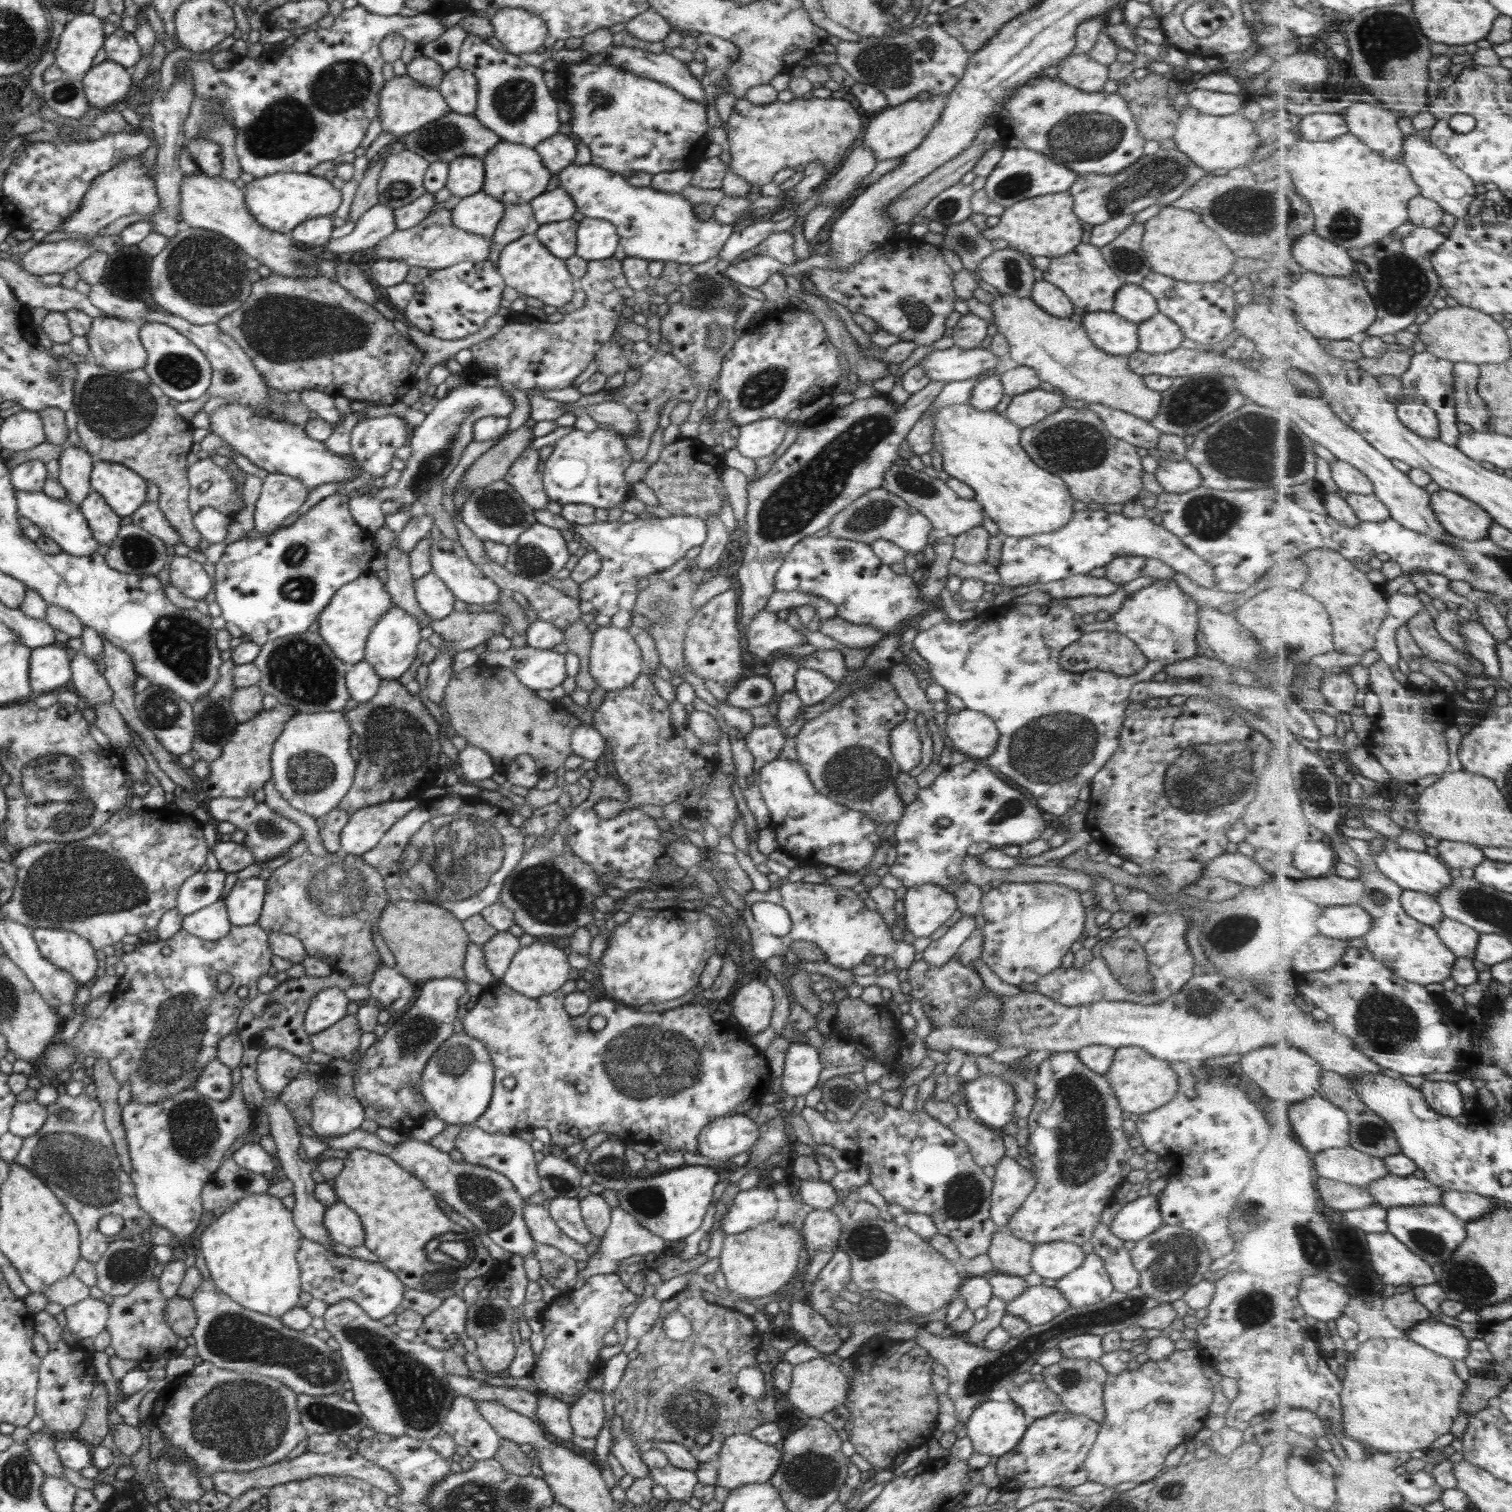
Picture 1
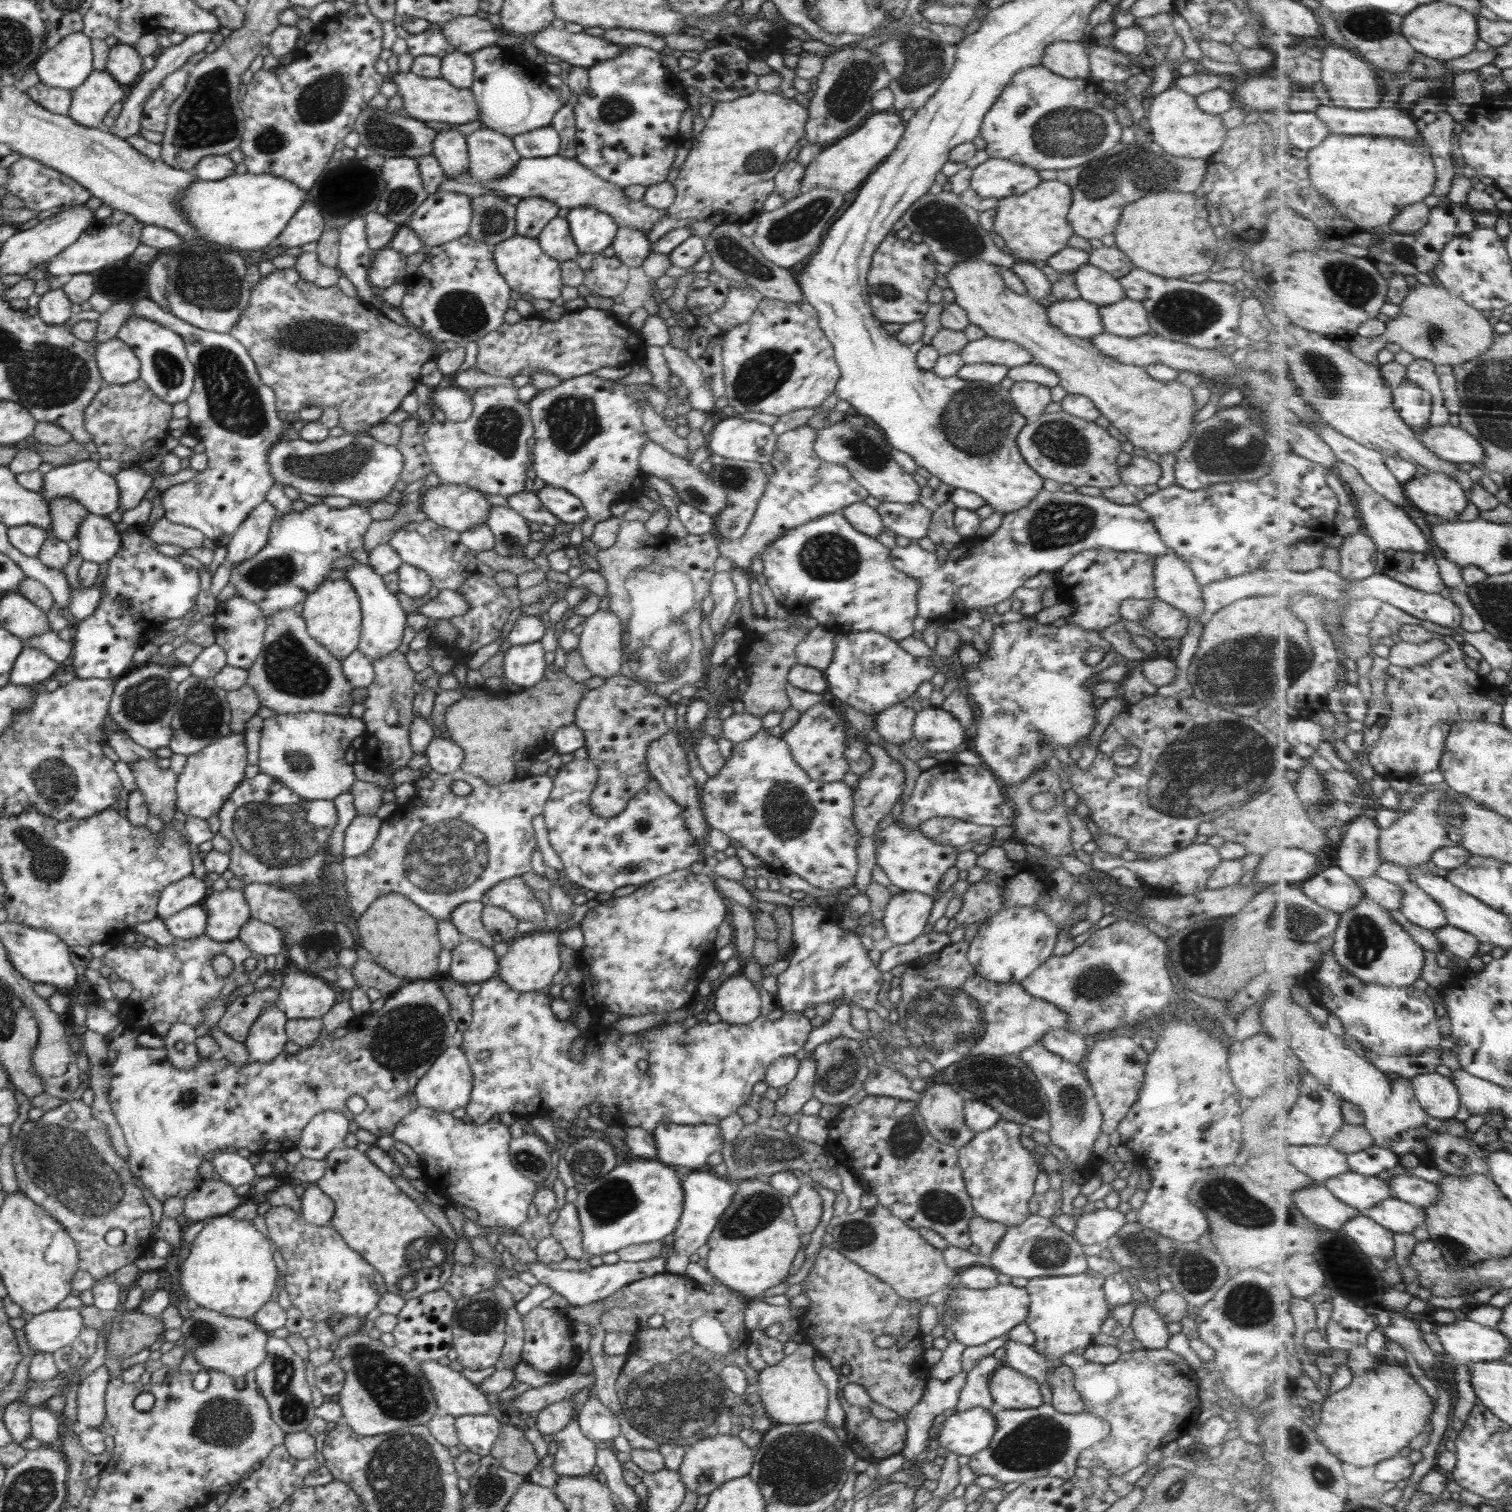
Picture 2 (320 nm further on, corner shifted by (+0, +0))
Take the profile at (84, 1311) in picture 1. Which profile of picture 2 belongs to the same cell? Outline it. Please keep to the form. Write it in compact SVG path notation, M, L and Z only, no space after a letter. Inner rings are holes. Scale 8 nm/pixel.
M54 1309L34 1315L23 1326L26 1342L38 1352L56 1352L68 1346L80 1334L84 1326L78 1309Z

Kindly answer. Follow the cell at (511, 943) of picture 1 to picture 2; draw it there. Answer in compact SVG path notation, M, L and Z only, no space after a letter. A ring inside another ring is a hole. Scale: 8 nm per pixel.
M472 939L462 940L451 954L449 976L459 983L483 983L496 976L499 969L499 960L492 946L484 946Z

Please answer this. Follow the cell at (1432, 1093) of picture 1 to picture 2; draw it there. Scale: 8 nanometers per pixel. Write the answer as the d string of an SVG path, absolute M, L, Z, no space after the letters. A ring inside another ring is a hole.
M1437 1071L1412 1080L1421 1106L1434 1117L1452 1119L1462 1108L1460 1089L1452 1078Z

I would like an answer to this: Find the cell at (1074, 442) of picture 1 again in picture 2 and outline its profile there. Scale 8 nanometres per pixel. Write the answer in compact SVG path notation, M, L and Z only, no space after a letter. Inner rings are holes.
M1066 411L1040 413L1022 427L1016 444L1030 468L1043 478L1051 478L1062 485L1096 486L1102 490L1122 483L1116 462L1122 451L1120 441L1094 421L1072 416Z

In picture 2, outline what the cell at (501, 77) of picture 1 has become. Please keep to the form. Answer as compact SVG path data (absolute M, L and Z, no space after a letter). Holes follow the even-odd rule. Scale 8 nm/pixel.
M487 46L469 54L475 64L471 91L475 98L479 114L478 121L484 129L494 130L512 137L536 128L550 127L556 113L563 107L559 94L544 80L544 70L533 62L515 55L508 49L500 46Z

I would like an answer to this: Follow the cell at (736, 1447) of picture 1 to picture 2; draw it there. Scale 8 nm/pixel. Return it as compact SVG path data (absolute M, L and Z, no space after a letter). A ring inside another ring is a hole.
M718 1435L697 1440L686 1447L682 1464L677 1471L687 1491L696 1492L699 1495L709 1495L712 1490L726 1481L746 1476L750 1472L753 1462L753 1449L746 1446L738 1435Z

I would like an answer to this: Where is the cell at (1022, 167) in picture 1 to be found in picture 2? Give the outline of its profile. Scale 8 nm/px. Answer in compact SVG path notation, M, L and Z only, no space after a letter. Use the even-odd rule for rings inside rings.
M990 158L973 169L971 190L982 198L1002 199L1026 194L1042 179L1034 168L1008 160Z

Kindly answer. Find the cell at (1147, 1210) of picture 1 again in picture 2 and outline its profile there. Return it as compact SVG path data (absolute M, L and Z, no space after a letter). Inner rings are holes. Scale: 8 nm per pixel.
M1099 1206L1095 1211L1075 1217L1076 1228L1072 1235L1081 1245L1099 1244L1112 1238L1122 1226L1127 1224L1126 1215L1118 1209Z

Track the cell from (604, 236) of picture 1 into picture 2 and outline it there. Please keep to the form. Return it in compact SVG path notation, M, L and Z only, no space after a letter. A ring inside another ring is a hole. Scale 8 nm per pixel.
M588 206L570 209L565 219L569 222L570 232L579 253L602 253L612 244L619 227L610 215Z

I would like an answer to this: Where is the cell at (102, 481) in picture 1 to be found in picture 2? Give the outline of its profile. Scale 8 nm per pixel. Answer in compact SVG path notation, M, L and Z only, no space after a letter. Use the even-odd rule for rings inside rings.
M90 459L67 464L66 466L52 467L43 478L42 496L50 501L57 496L67 496L79 502L90 514L108 515L114 512L120 504L120 489L116 479L104 473L99 467L98 461Z

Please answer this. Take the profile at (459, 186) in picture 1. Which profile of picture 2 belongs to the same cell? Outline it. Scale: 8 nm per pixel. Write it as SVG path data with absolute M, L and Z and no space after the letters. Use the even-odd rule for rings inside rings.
M455 129L442 130L433 142L434 150L432 155L438 160L440 167L443 169L446 177L456 178L469 172L469 155L465 137Z

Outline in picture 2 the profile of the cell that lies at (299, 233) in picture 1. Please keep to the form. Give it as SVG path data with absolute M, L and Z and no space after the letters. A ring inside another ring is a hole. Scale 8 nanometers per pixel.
M306 201L278 235L281 246L294 247L316 242L326 230L323 214L318 206Z

